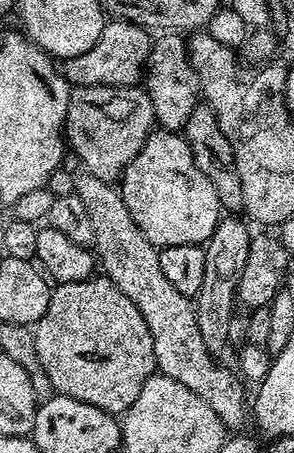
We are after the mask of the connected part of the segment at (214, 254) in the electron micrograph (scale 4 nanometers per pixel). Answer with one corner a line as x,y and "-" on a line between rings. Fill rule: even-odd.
222,216
213,235
204,244
204,282
201,283
201,291
195,298
195,318
200,328
201,339
216,359
222,358
225,351
228,352
229,323
235,312
241,272
253,253
249,229
237,217
239,216

